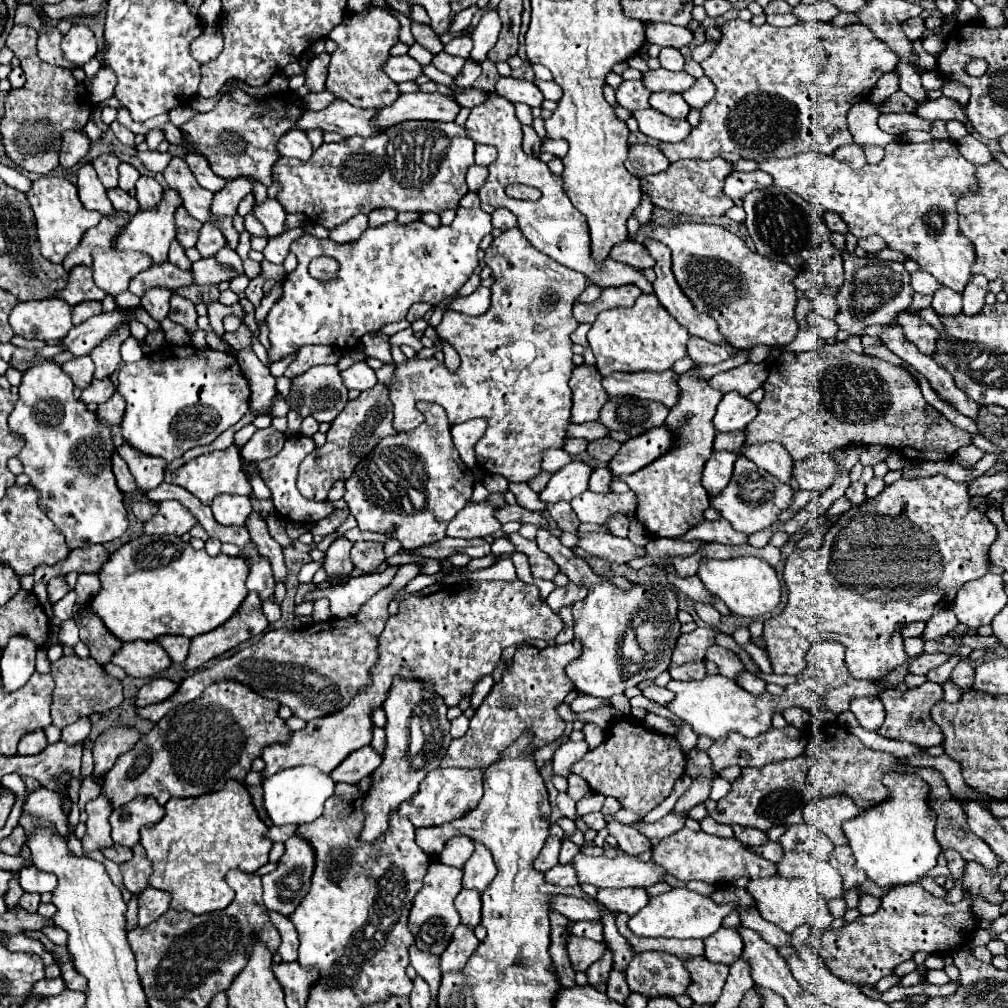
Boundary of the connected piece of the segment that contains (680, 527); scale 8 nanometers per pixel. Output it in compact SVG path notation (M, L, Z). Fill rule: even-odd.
M682 374L678 388L678 404L670 408L666 420L666 428L672 430L674 436L674 446L642 470L620 478L630 486L630 490L634 490L638 498L636 518L642 522L644 530L656 538L684 536L690 528L704 522L704 510L710 506L710 496L702 486L702 470L708 462L708 456L714 452L712 442L716 430L712 426L712 418L722 394L710 388L706 380L696 380L688 374Z

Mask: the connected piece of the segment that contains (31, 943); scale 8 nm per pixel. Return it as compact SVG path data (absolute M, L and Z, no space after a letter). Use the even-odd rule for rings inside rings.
M14 934L14 936L10 936L8 942L6 942L6 946L8 946L10 950L16 950L16 952L38 954L38 956L44 960L46 966L50 966L50 964L60 964L58 958L54 956L54 952L46 950L42 942L38 942L38 940L34 940L34 938L28 938L28 936L24 936L24 934Z

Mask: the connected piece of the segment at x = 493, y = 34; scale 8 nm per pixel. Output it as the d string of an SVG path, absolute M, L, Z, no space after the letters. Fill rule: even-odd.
M494 9L494 12L488 12L486 16L482 16L480 24L472 32L474 48L472 48L470 58L476 60L476 62L484 62L486 60L486 54L496 44L498 34L500 34L500 18L497 9Z

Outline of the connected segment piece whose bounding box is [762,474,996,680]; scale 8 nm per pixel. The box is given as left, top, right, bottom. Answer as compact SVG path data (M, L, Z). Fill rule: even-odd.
M932 476L932 478L922 478L922 480L898 480L890 486L884 486L884 490L860 504L858 508L850 508L846 514L842 514L834 526L826 532L824 536L824 544L820 548L796 548L788 560L786 560L786 568L784 568L784 580L788 586L788 604L786 608L778 614L772 616L764 622L764 634L762 640L766 642L766 650L768 650L768 658L772 662L772 670L774 674L792 674L798 676L806 670L806 652L810 650L810 646L814 642L822 642L822 640L832 640L832 642L840 642L846 648L846 668L852 674L852 678L858 680L882 680L888 672L892 672L896 666L904 664L908 660L908 654L904 652L904 638L900 634L900 628L908 622L916 622L916 620L930 620L934 616L936 610L940 608L950 608L954 602L954 596L958 592L958 588L962 588L962 584L966 584L968 580L974 580L974 576L984 576L988 572L988 548L992 546L992 542L996 540L996 526L988 520L988 516L980 510L974 510L968 506L968 490L964 482L952 482L946 476Z

